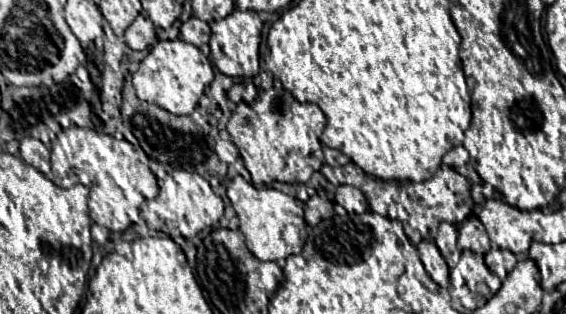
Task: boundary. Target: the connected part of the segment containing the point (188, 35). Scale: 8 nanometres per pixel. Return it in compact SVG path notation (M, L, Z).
M190 17L190 19L184 21L182 27L180 27L180 39L184 39L186 43L192 43L192 45L196 45L196 47L200 47L200 45L208 43L208 39L210 39L210 29L208 29L208 25L206 25L204 21L200 21L200 19L196 19L196 17Z

